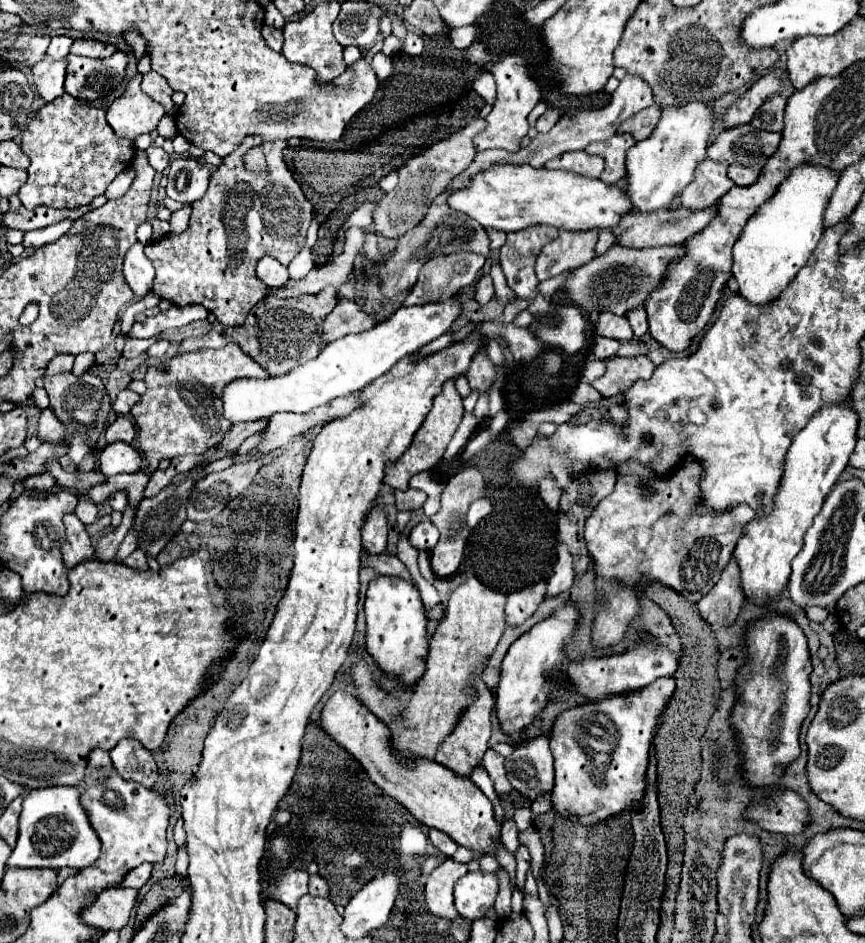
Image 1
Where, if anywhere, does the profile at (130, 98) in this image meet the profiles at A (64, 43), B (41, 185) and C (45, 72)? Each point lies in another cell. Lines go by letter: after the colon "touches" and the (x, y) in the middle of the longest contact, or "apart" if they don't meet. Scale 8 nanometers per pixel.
A: apart
B: touches (113, 129)
C: apart

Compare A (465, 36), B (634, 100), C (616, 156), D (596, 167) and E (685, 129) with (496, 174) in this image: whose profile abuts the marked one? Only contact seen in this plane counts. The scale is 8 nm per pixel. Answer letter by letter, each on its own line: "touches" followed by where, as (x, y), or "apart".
A: apart
B: touches (490, 166)
C: touches (605, 182)
D: touches (571, 172)
E: touches (628, 200)

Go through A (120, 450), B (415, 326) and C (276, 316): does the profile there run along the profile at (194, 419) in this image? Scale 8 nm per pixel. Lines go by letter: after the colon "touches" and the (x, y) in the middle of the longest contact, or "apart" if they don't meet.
A: touches (140, 451)
B: touches (230, 382)
C: touches (242, 349)

